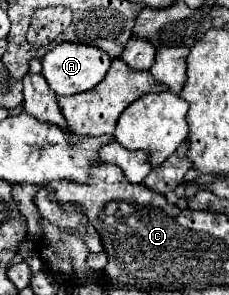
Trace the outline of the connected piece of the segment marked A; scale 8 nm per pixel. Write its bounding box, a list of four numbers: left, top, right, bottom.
[43,41,111,95]

